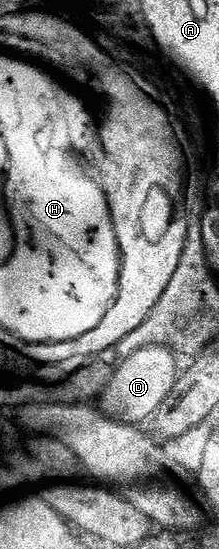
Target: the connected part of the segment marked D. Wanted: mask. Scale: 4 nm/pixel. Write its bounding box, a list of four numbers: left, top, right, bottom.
[99,347,175,425]

